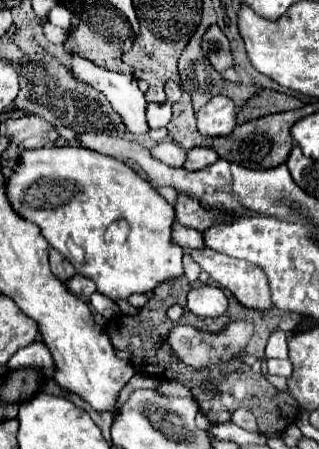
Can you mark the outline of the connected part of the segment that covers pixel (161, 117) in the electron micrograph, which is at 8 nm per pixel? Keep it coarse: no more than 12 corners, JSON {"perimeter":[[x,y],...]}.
{"perimeter":[[148,102],[150,128],[166,126],[172,118],[170,102]]}

